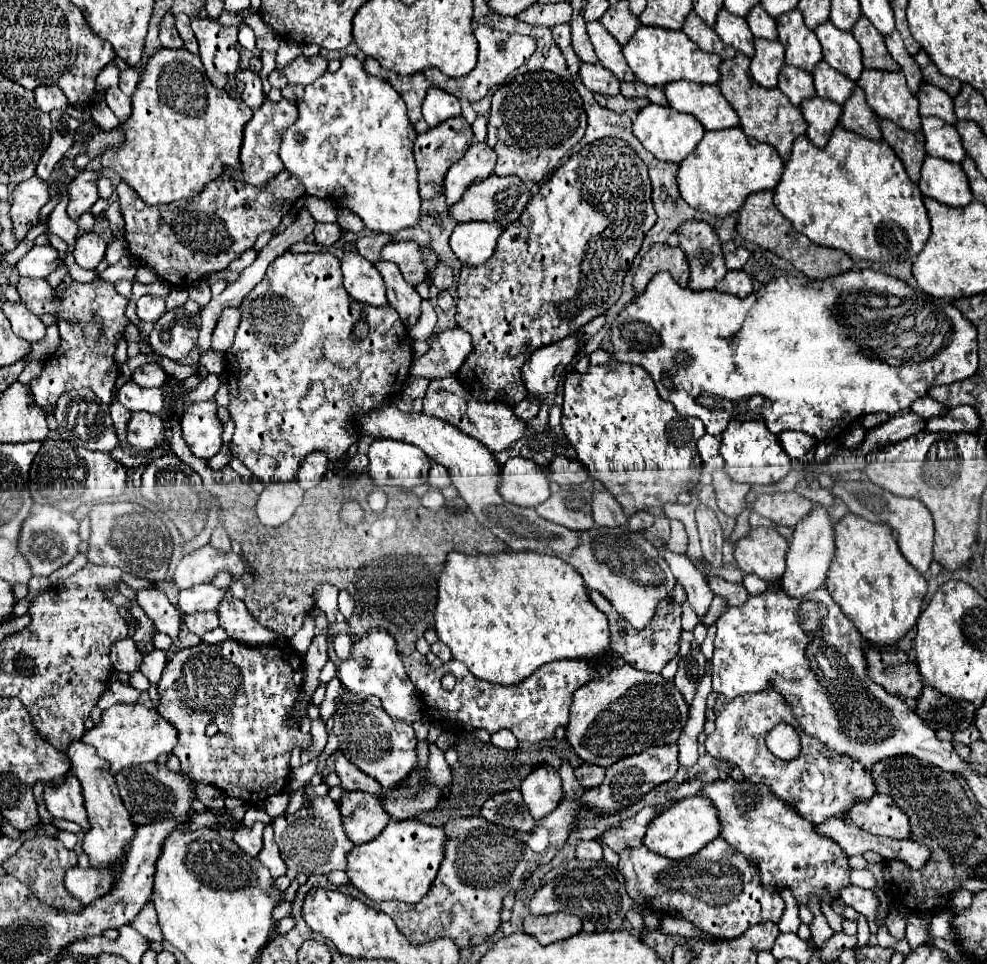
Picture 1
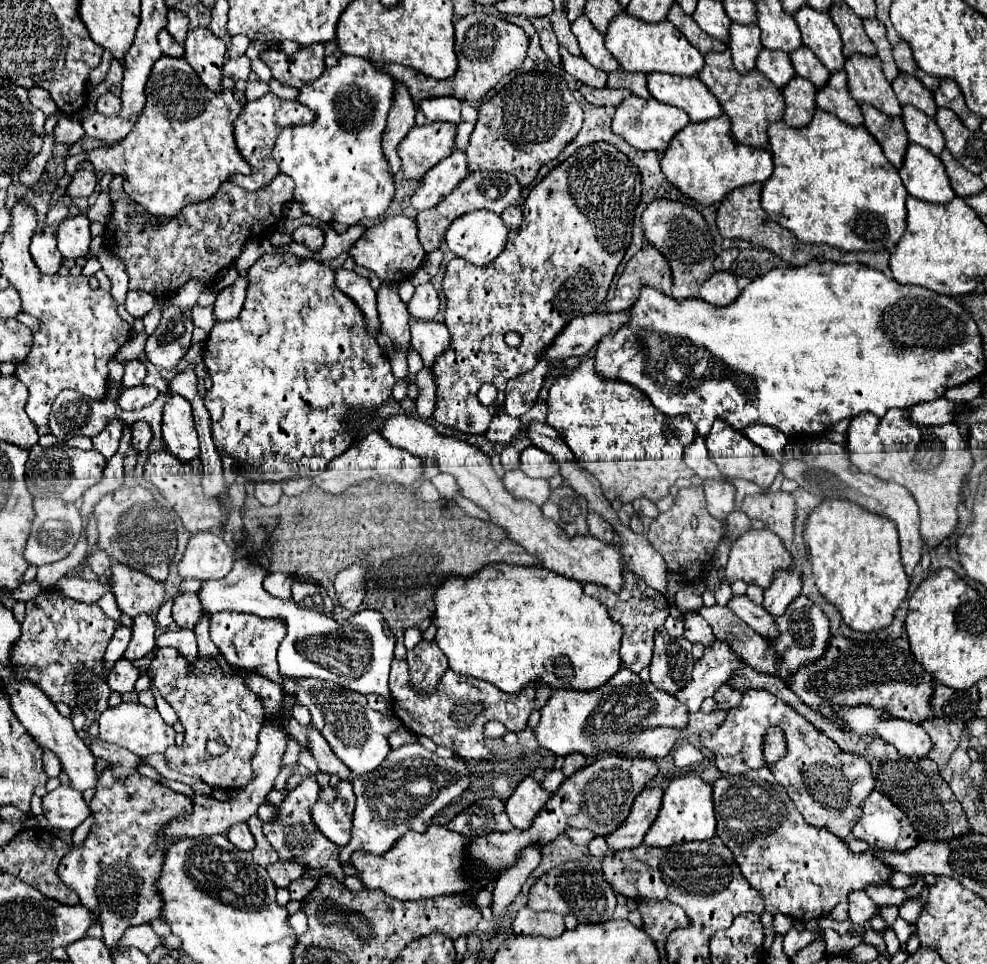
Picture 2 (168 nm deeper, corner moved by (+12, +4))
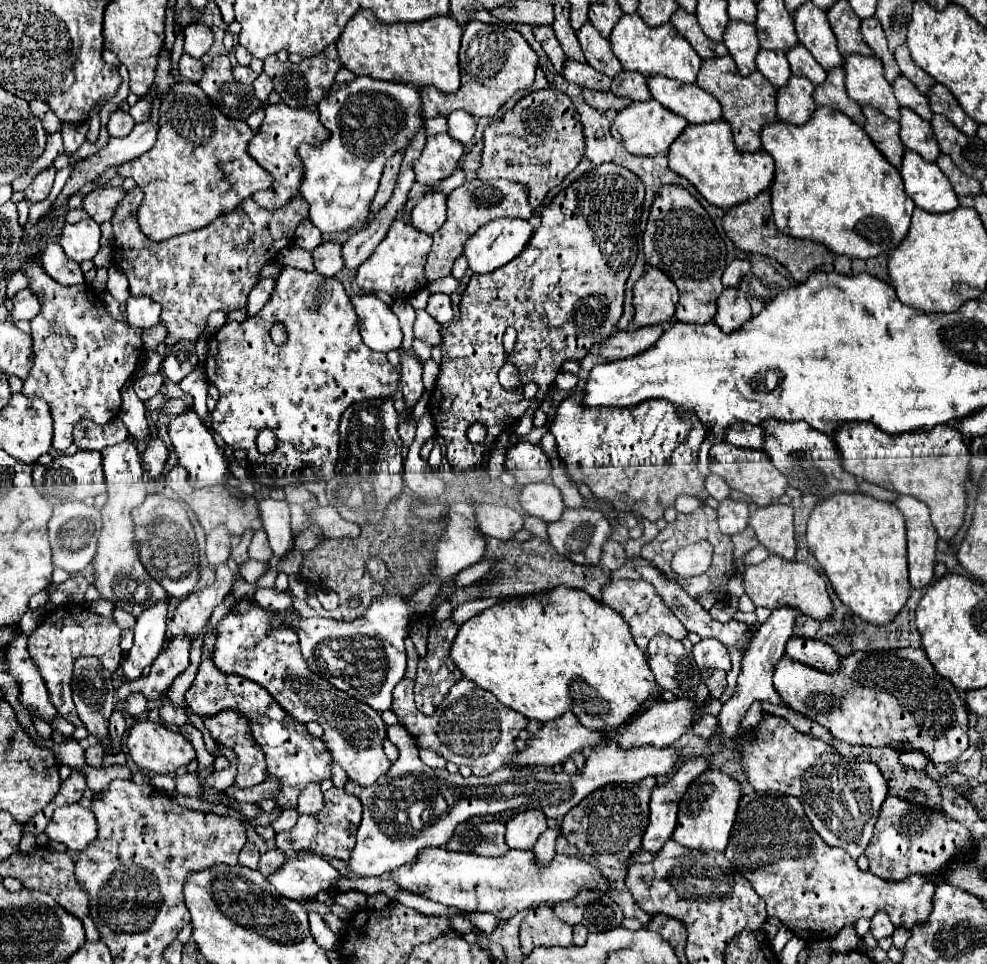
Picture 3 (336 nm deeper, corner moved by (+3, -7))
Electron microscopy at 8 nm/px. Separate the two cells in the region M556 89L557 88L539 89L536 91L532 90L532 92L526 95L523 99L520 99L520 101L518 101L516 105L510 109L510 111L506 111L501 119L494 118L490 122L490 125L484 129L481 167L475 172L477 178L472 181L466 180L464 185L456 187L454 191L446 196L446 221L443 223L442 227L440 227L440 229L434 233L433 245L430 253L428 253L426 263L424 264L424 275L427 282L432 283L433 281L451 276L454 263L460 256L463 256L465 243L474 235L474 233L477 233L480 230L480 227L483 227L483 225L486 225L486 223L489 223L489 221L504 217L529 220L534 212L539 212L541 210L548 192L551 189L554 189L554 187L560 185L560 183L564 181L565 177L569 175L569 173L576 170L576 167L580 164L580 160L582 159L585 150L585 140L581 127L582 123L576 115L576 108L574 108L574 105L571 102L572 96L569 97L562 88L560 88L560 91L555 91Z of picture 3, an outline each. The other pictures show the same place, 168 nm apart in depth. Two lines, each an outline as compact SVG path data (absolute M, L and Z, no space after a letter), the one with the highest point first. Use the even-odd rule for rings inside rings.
M562 88L560 91L555 91L556 89L532 90L523 99L520 99L510 111L506 111L501 119L494 118L490 122L483 133L481 167L475 172L477 179L482 181L501 178L525 184L525 187L529 189L530 206L535 212L539 212L543 207L548 192L560 185L569 173L576 170L585 150L582 123L571 102L572 96L569 97Z
M474 179L465 181L446 196L446 221L433 235L433 245L424 264L427 282L451 276L454 263L463 256L465 243L480 227L498 218L521 218L529 220L535 211L529 203L529 189L523 183L506 179Z

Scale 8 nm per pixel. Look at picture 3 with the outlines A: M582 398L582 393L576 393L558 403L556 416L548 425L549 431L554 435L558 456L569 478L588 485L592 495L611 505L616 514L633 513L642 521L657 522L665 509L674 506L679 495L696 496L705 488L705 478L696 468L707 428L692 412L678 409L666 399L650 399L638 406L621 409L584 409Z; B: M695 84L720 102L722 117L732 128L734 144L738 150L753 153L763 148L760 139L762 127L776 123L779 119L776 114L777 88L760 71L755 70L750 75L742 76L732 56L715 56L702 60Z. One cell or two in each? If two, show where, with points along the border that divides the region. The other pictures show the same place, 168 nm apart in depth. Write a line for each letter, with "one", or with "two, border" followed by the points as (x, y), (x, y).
A: one
B: one

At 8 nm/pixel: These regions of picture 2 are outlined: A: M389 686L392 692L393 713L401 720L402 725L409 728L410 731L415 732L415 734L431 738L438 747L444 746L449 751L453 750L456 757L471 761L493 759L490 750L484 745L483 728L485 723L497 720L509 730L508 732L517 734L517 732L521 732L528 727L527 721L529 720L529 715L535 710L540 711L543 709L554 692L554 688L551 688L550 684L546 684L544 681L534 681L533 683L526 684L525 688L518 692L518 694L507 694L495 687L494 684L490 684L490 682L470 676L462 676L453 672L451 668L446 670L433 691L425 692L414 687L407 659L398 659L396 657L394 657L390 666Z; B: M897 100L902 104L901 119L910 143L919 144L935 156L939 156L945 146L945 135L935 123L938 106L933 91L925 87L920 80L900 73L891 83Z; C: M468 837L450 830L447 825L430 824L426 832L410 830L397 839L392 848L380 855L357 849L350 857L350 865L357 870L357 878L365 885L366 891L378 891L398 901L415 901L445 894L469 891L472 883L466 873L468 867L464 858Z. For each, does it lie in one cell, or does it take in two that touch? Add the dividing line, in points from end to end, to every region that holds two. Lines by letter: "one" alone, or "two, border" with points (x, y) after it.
A: one
B: two, border (902, 106), (906, 104), (913, 105), (933, 117)
C: one

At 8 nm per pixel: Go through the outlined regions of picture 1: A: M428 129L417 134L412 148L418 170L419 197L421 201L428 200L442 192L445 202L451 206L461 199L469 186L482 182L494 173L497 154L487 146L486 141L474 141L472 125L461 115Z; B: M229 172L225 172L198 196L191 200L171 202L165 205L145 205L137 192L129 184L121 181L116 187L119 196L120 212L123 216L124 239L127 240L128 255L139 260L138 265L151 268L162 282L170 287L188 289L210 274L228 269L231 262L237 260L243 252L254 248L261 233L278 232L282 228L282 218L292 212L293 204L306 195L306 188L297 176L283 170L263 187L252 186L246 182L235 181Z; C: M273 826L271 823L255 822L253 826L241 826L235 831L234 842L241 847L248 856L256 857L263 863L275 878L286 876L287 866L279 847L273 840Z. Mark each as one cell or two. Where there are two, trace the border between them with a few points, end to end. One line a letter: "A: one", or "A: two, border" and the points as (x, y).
A: two, border (474, 142), (444, 175), (442, 191)
B: one
C: two, border (265, 824), (261, 834), (262, 847), (256, 857)

